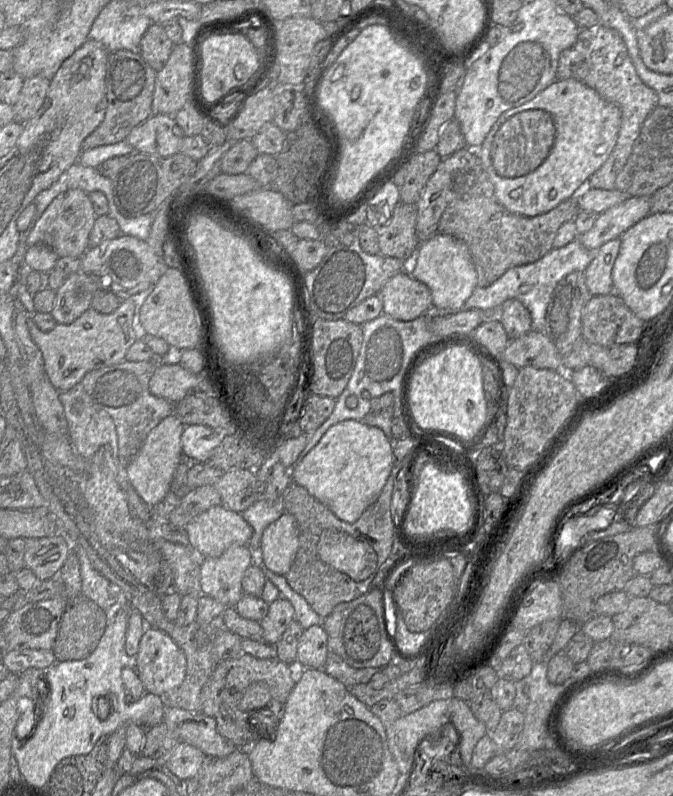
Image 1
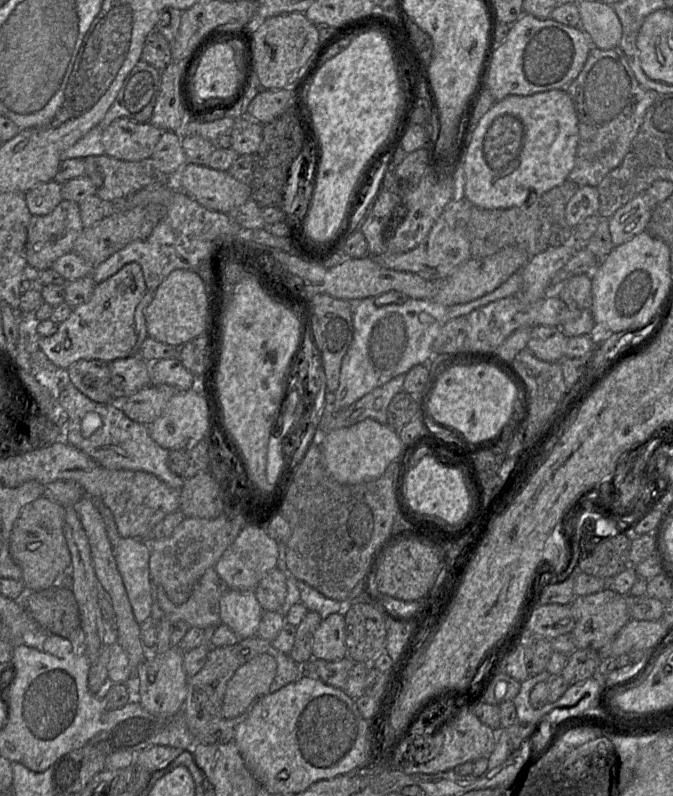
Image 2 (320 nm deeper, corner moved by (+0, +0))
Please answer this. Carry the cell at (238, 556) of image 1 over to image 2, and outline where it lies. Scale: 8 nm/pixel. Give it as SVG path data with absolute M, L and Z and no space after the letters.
M228 589L220 599L221 623L241 639L257 635L263 612L254 591Z

